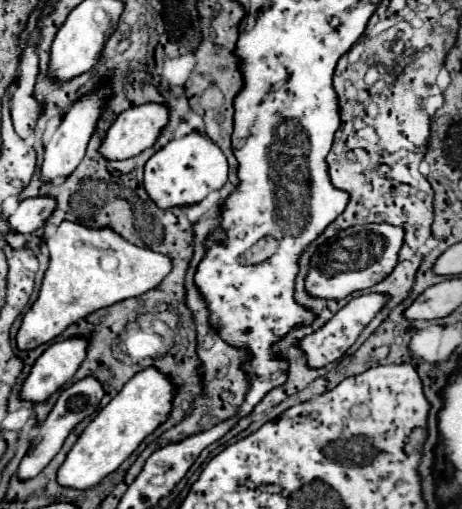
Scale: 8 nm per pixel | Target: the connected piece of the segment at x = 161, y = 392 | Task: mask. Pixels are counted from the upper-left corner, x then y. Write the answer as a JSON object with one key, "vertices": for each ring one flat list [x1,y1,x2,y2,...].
{"vertices":[[148,367,136,373,82,431,66,455,66,461,58,469,58,483,62,483,62,487,74,489,90,489,98,485,106,475,120,467,120,463,144,441,146,435,150,435,160,423,168,419,174,393,174,385,156,369]]}

